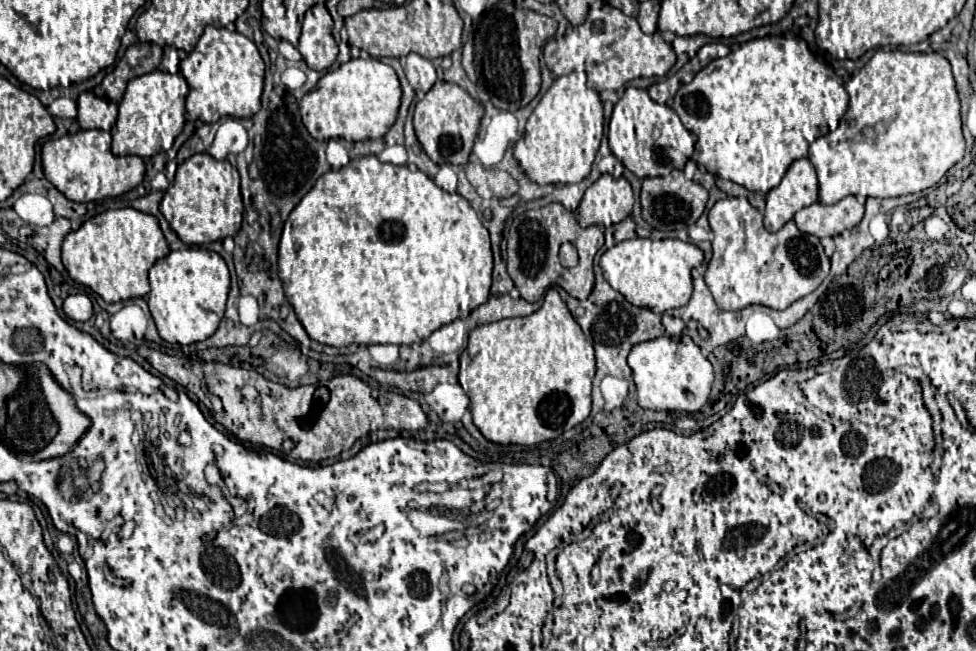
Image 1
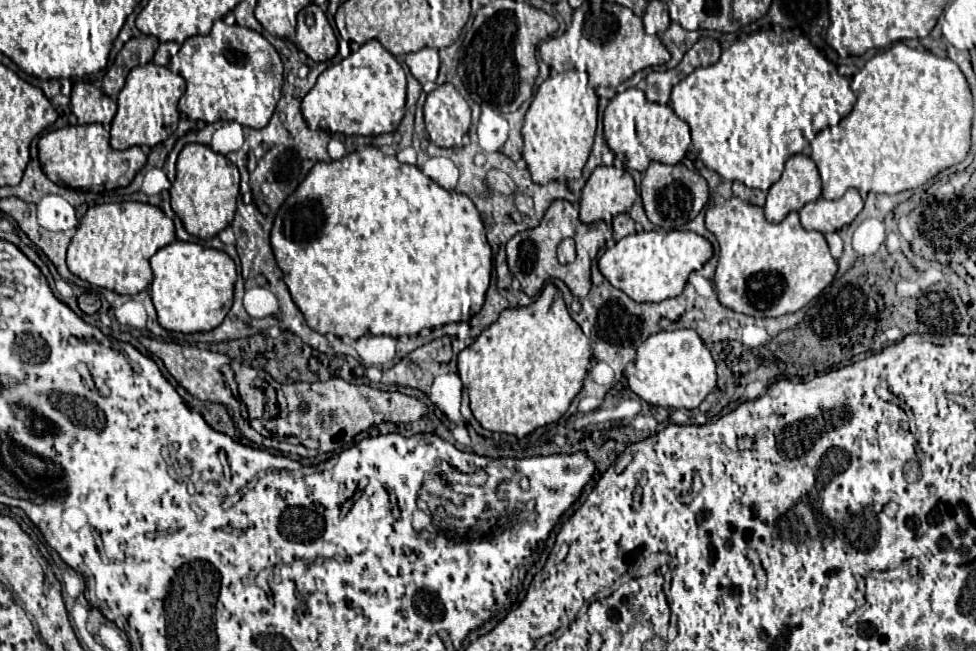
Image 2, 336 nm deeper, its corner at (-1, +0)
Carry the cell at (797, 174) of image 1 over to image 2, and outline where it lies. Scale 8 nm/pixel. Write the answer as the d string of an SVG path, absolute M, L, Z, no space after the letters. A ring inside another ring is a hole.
M797 154L785 164L783 176L767 192L765 218L769 222L781 222L789 212L801 210L807 202L821 196L821 178L815 162Z

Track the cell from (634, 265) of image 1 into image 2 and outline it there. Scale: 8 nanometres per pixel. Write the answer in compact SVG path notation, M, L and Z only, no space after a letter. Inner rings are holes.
M639 232L621 238L613 248L605 250L599 258L601 274L619 290L623 290L635 302L663 302L683 292L687 278L693 270L701 270L713 256L713 246L707 238L687 232Z

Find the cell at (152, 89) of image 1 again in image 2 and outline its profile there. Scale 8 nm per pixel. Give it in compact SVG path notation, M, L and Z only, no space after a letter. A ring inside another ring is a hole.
M153 62L145 66L137 66L129 72L127 82L117 98L119 110L111 124L111 146L115 150L127 150L131 146L157 146L165 142L179 124L177 102L185 90L185 80L171 72L167 66L157 66Z

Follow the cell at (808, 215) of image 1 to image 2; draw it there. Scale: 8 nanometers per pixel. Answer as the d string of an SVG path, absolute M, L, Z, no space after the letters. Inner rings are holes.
M851 188L839 200L819 198L815 202L805 204L799 210L799 216L801 216L801 226L805 230L817 230L825 234L825 232L837 232L845 224L851 224L861 210L863 210L863 200L859 192Z

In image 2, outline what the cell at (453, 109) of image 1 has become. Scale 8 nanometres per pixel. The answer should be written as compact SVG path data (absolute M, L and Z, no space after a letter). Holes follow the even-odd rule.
M451 82L427 94L425 126L431 142L441 148L459 148L471 126L471 108Z

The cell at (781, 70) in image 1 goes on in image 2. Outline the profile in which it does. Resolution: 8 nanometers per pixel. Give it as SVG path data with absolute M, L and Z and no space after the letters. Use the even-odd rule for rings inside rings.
M760 30L749 34L747 40L737 41L723 50L719 62L693 70L671 92L671 106L689 124L699 160L709 170L721 174L721 178L739 180L763 192L781 178L789 156L805 152L819 130L839 124L839 118L840 121L845 118L853 104L855 94L849 88L849 80L805 36L795 36L789 30Z

